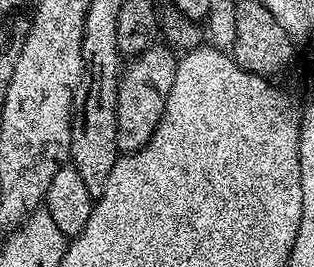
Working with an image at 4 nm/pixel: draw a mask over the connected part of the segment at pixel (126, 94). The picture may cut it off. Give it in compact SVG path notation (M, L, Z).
M152 44L145 52L134 55L128 61L131 62L128 66L126 63L118 79L115 92L115 115L117 116L117 148L120 155L131 154L145 144L149 144L165 112L167 97L173 88L173 80L177 77L179 58L169 47L159 45Z

